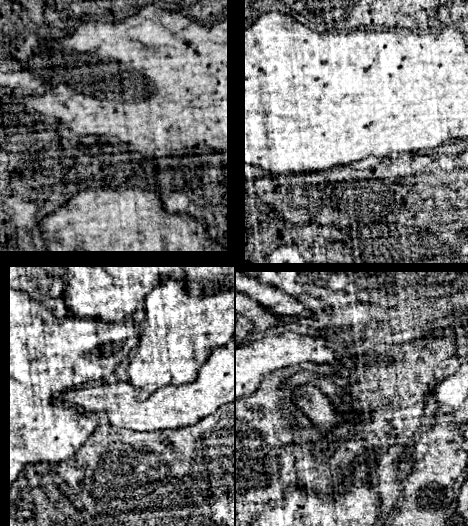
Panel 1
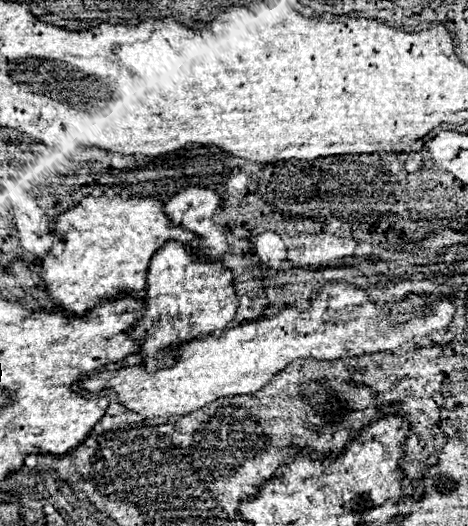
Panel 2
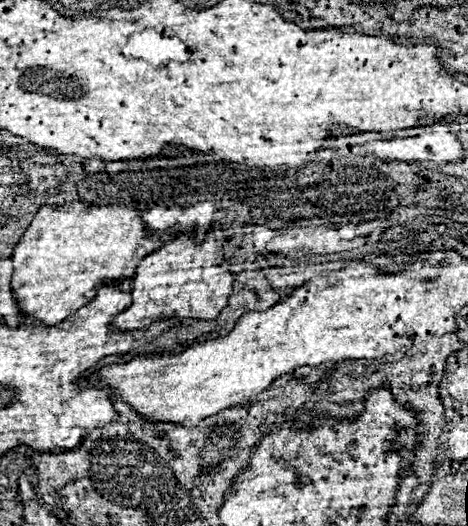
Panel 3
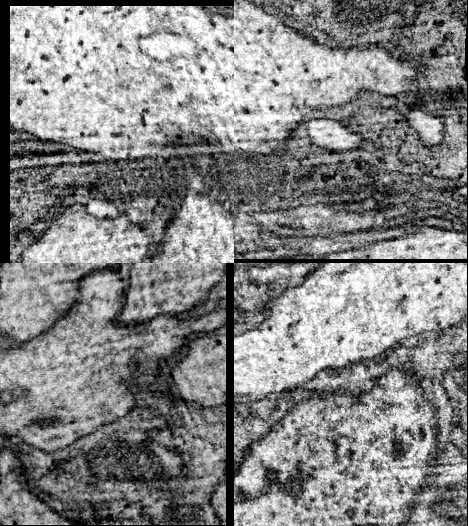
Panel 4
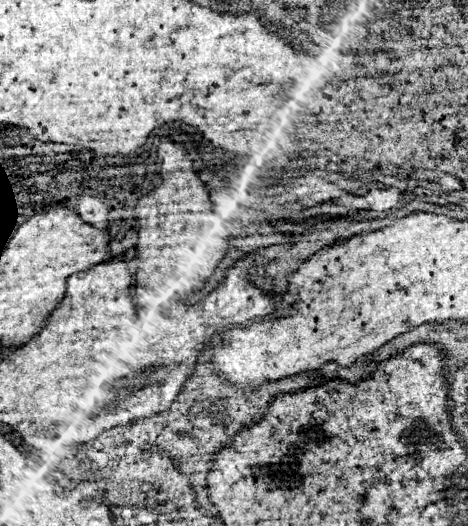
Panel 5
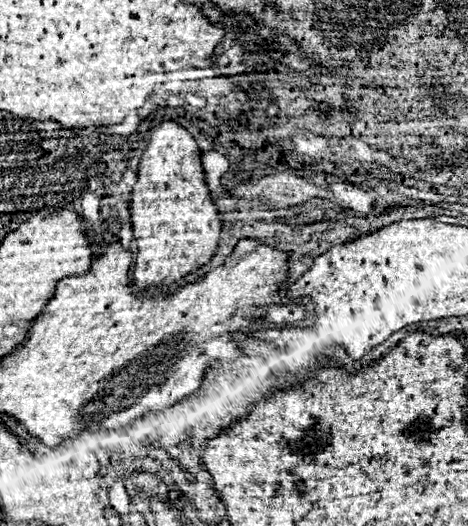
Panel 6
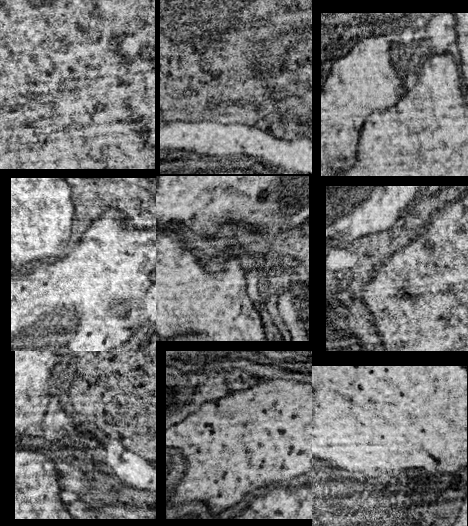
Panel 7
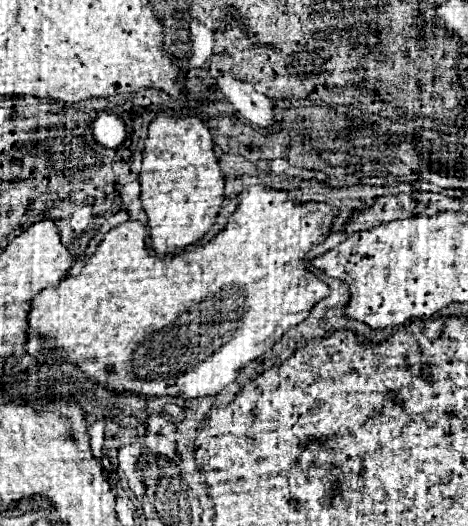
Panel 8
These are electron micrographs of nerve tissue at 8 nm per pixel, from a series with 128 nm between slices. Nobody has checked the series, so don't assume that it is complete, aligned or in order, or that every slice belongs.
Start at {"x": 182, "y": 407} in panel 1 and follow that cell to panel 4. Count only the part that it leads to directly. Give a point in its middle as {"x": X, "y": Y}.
{"x": 355, "y": 308}

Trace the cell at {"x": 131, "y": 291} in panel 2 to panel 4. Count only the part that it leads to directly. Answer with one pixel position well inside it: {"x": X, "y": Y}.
{"x": 42, "y": 272}

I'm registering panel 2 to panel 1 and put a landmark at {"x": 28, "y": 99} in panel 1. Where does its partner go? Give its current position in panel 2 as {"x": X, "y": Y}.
{"x": 22, "y": 115}

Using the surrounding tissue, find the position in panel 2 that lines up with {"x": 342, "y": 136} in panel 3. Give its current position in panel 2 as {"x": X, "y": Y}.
{"x": 346, "y": 129}

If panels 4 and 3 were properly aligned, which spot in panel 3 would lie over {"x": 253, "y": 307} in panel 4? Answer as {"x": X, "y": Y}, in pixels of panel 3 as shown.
{"x": 245, "y": 307}

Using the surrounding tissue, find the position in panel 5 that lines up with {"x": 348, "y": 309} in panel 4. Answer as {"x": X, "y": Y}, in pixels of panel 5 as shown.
{"x": 345, "y": 306}

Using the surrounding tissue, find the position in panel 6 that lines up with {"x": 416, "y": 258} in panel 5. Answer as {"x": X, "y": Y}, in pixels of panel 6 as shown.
{"x": 408, "y": 268}

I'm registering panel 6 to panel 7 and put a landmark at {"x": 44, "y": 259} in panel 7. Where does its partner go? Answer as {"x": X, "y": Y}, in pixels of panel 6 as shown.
{"x": 182, "y": 263}

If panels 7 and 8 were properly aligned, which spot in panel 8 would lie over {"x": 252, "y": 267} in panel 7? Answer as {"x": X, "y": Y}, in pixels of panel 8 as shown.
{"x": 101, "y": 449}

